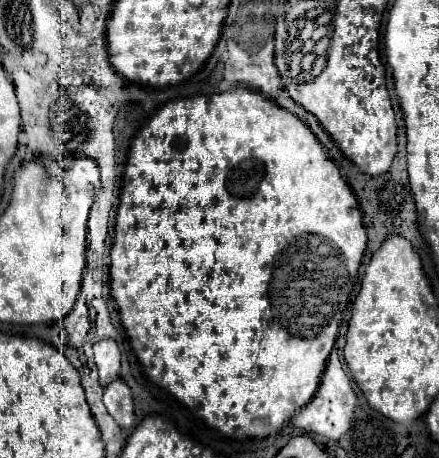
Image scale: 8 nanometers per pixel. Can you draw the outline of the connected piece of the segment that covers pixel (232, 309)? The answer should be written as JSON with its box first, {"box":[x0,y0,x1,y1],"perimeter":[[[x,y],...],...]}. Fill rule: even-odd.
{"box":[111,86,367,440],"perimeter":[[[235,86],[235,88],[231,88],[231,90],[223,92],[223,94],[191,96],[168,102],[147,120],[139,132],[137,132],[135,138],[133,138],[127,157],[127,166],[125,166],[125,176],[123,176],[121,204],[119,204],[119,210],[117,210],[117,224],[115,224],[115,240],[113,240],[113,248],[111,248],[111,296],[113,296],[113,300],[115,300],[117,308],[119,308],[121,322],[125,326],[127,334],[129,334],[129,340],[131,340],[131,346],[133,346],[133,350],[137,354],[137,360],[141,362],[145,374],[153,382],[157,382],[161,388],[169,390],[177,400],[187,404],[187,407],[192,410],[197,418],[203,418],[209,426],[221,430],[225,436],[239,438],[239,440],[241,438],[265,438],[265,436],[277,434],[283,428],[283,424],[295,414],[295,410],[303,408],[313,398],[313,392],[317,392],[319,380],[321,380],[321,372],[325,368],[325,360],[327,360],[327,356],[329,356],[329,352],[331,352],[331,348],[335,344],[339,322],[343,318],[343,312],[347,308],[353,284],[357,280],[357,270],[359,270],[365,246],[367,246],[367,234],[365,234],[365,228],[363,228],[363,216],[361,216],[357,198],[355,198],[353,190],[349,188],[349,184],[341,178],[339,168],[327,158],[327,154],[321,148],[321,144],[317,144],[317,138],[313,136],[313,132],[309,132],[309,128],[305,128],[305,122],[297,120],[297,116],[293,116],[291,112],[285,112],[273,100],[261,96],[261,92],[253,92],[253,90],[245,88],[245,86]],[[167,288],[175,290],[175,292],[169,292]],[[161,308],[165,308],[165,314],[159,316],[159,320],[157,320],[157,314],[161,312]]]}

